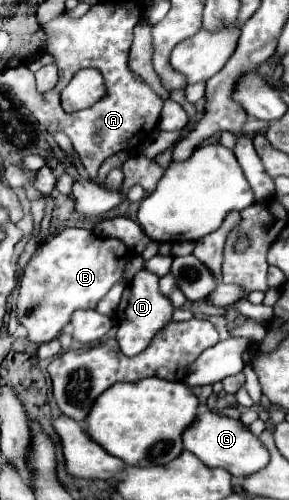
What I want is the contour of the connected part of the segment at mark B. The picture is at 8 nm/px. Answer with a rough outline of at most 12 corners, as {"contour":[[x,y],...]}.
{"contour":[[62,229],[40,243],[16,297],[32,343],[126,275],[120,239]]}

